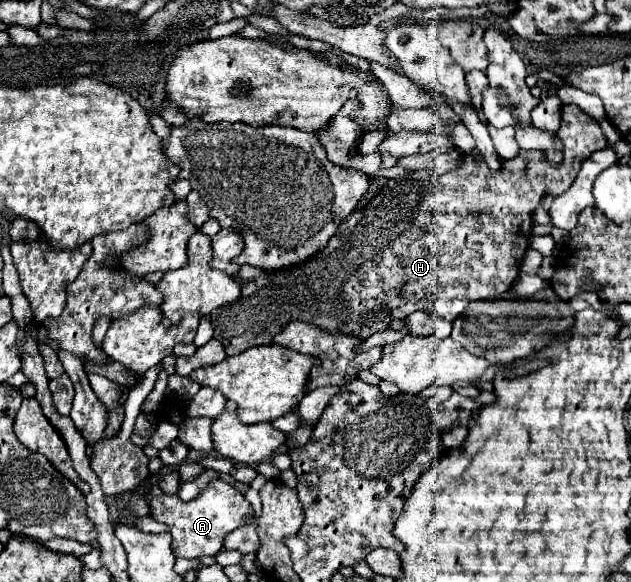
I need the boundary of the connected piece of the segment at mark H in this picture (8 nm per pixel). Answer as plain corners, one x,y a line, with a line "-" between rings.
576,107
576,119
574,119
574,115
570,115
570,119
562,121
556,137
562,141
562,147
564,147
564,159
558,165
552,165
542,151
520,151
514,159
502,159
502,157
498,157
500,159
500,169
494,171
494,169
488,167
488,163
486,163
482,153
478,153
478,155
462,153
458,167
448,171
448,173
444,173
444,175
432,175
430,169
422,169
422,171
412,171
412,173
408,173
404,177
388,179
384,183
384,187
368,201
366,207
356,209
348,219
344,219
344,223
340,223
336,235
312,259
306,259
304,263
298,263
298,265
292,265
292,267
286,267
286,269
278,269
276,273
268,273
268,271
262,271
262,269
252,267
252,265
242,265
240,271
236,273
244,281
240,297
234,303
224,305
224,307
216,309
214,313
210,313
210,321
214,325
214,337
224,345
226,355
238,355
238,353
242,353
242,351
246,351
250,347
256,347
256,345
270,345
274,335
278,335
288,325
288,321
312,323
312,325
316,325
316,327
320,327
320,329
324,329
328,333
346,333
346,335
352,335
352,337
358,337
358,339
368,339
370,335
374,335
378,331
386,331
390,321
404,319
412,311
420,309
420,311
428,311
428,313
438,313
438,315
444,315
448,321
454,321
472,301
486,299
486,297
498,297
498,295
510,291
512,285
514,285
514,279
520,275
520,265
522,265
522,259
526,255
526,249
528,249
528,243
530,243
530,231
532,231
532,225
534,225
534,221
532,221
532,209
534,207
530,207
530,205
522,207
522,201
518,201
518,205
516,205
516,197
522,199
520,195
522,193
526,195
528,187
530,187
530,191
534,191
532,185
540,177
538,171
558,171
558,173
560,171
570,171
570,183
572,183
572,179
576,177
576,173
580,169
580,161
584,159
580,155
588,157
598,147
606,147
608,145
604,135
602,135
602,129
596,123
596,119
592,119
590,115
586,117
578,107

